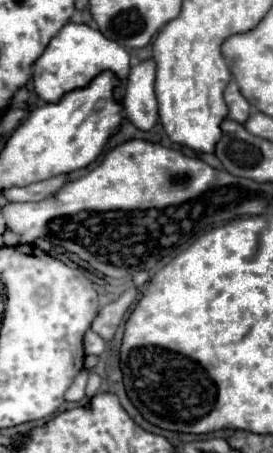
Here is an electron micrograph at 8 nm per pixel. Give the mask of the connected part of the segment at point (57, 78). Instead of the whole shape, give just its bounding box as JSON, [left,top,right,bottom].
[33,23,131,103]

